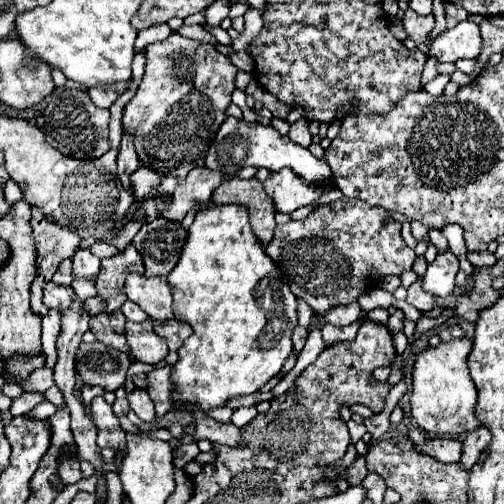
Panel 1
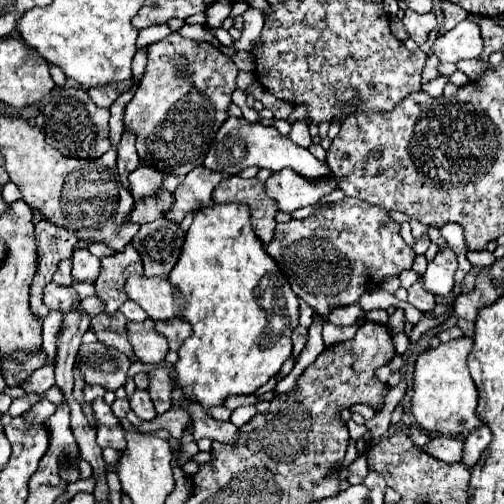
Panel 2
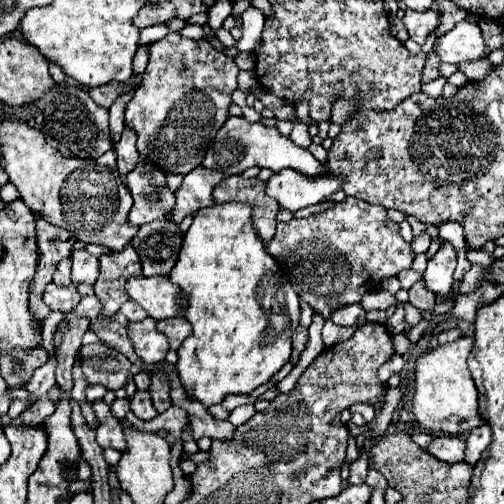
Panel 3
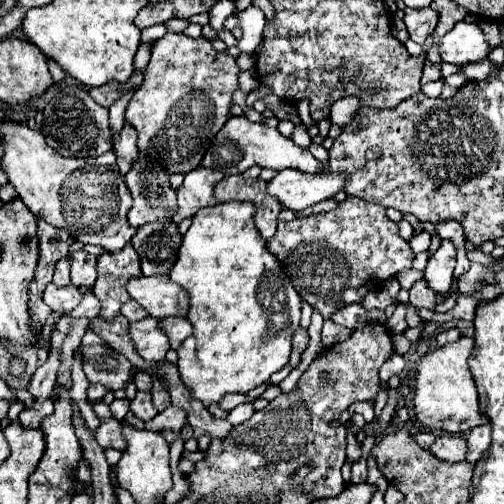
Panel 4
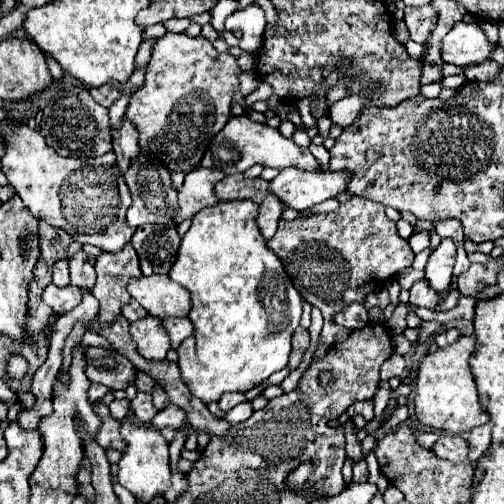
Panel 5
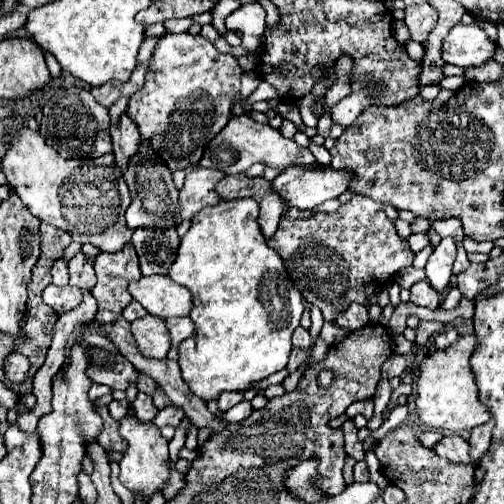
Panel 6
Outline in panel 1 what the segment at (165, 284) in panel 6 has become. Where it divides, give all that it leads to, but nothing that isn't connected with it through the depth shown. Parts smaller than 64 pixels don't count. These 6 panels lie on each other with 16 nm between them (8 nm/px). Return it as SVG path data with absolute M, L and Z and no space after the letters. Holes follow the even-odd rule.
M130 274L124 284L124 294L128 300L136 302L152 320L168 320L174 316L172 290L166 278Z

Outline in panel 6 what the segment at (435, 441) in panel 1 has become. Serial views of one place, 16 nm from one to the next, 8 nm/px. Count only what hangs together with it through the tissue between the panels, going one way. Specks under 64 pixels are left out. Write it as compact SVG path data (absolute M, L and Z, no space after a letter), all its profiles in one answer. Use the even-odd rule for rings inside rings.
M444 434L444 438L436 442L434 450L450 462L470 462L470 444L458 434Z

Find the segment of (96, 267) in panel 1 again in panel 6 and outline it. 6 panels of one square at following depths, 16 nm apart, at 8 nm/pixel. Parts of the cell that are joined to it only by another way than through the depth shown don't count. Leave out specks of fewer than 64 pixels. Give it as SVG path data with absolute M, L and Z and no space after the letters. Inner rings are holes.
M78 252L70 262L70 284L80 290L92 290L96 284L96 272L94 272L94 256L88 256L84 252Z

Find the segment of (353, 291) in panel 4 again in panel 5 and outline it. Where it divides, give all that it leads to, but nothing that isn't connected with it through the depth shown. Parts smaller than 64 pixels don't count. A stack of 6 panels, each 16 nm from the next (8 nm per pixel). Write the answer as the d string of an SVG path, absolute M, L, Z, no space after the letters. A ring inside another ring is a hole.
M352 196L348 202L340 204L334 212L326 214L312 214L308 218L296 218L296 220L280 220L278 232L268 242L268 248L282 260L286 274L290 276L292 284L298 288L300 296L316 306L324 320L332 320L340 308L346 308L352 302L364 302L366 294L372 290L378 290L386 280L394 278L404 268L412 266L414 252L410 250L408 242L398 236L396 222L392 222L382 204L376 204L372 200L364 200L358 196Z

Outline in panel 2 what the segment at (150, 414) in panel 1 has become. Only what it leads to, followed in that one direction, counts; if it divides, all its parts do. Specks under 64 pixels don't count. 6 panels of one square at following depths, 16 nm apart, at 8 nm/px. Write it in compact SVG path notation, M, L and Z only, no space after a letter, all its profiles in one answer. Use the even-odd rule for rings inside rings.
M134 390L134 394L128 396L128 400L130 400L130 408L134 410L134 414L136 414L140 420L150 422L150 420L156 418L154 404L152 404L152 400L150 400L150 396L148 396L146 390Z

